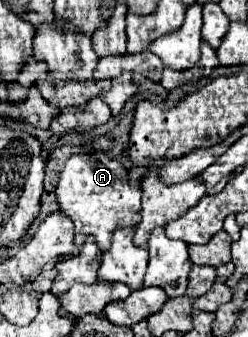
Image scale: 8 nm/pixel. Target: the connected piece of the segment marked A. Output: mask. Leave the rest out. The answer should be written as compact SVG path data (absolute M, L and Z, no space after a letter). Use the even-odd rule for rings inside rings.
M105 153L73 155L59 175L57 201L61 211L75 223L75 243L83 245L85 237L91 235L95 237L95 243L101 251L107 251L111 247L111 237L117 227L135 227L141 221L141 191L137 187L131 187L127 169L115 157L109 157Z

